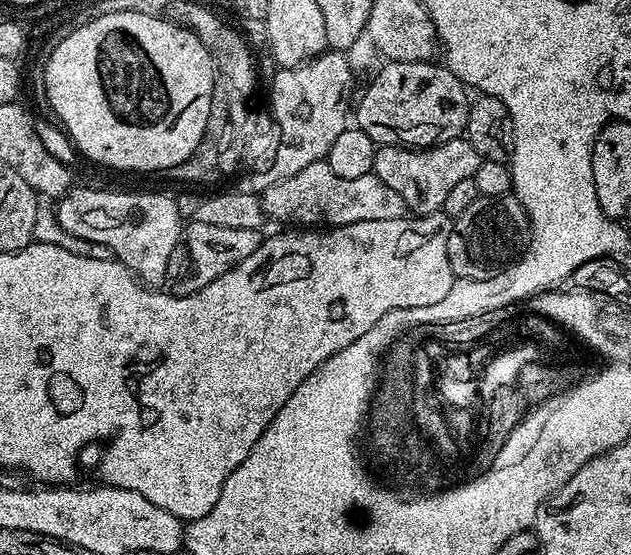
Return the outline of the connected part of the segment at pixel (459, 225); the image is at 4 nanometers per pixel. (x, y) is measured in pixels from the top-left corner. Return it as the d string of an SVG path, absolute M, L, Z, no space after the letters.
M479 196L475 204L470 204L458 218L452 219L447 240L447 260L453 269L454 279L487 280L510 265L519 248L528 243L527 212L519 204L508 206L507 203L505 198Z

